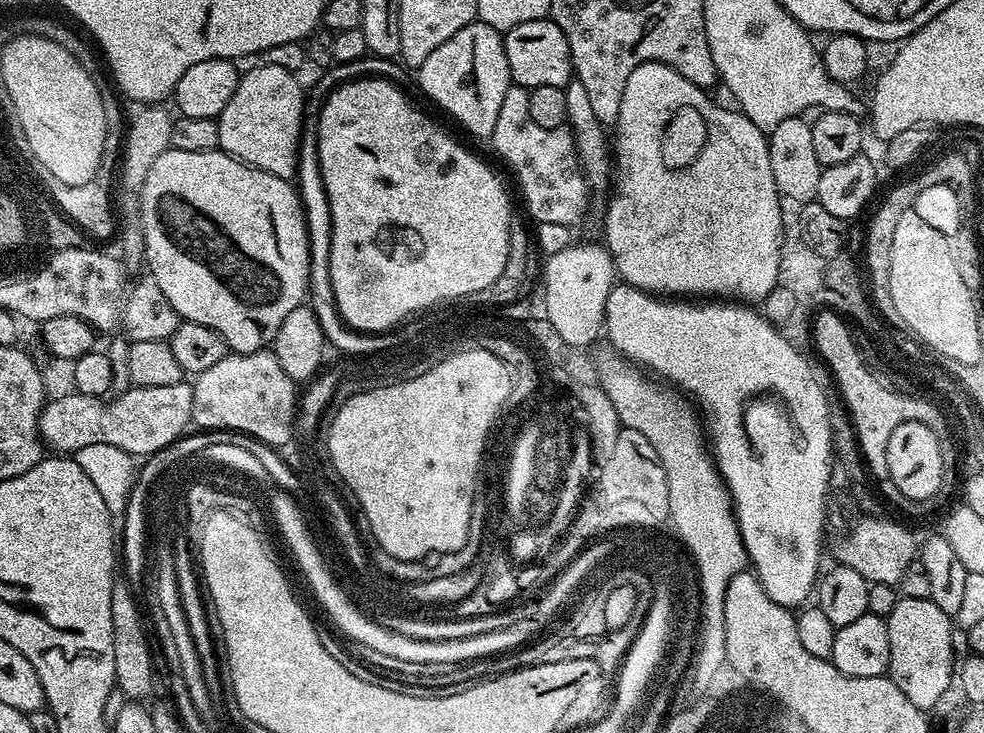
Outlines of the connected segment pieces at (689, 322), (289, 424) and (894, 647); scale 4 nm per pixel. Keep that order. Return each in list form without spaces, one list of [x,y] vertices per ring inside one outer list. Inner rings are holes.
[[[620,282],[606,302],[604,326],[606,340],[608,336],[616,347],[613,349],[625,360],[694,398],[706,417],[710,451],[732,496],[751,571],[774,602],[796,610],[807,596],[809,599],[813,595],[822,572],[820,539],[828,520],[828,483],[834,467],[832,424],[828,421],[828,400],[807,358],[773,321],[752,308],[744,302],[721,302],[716,298],[703,302],[696,298],[665,298]]]
[[[265,350],[262,352],[237,352],[222,358],[222,362],[210,366],[210,370],[199,373],[192,384],[194,406],[192,407],[192,424],[200,430],[228,430],[233,428],[236,432],[249,432],[257,436],[257,441],[281,446],[280,444],[293,443],[294,429],[298,405],[298,384],[288,377],[286,370],[278,366],[275,352]]]
[[[900,598],[893,612],[886,617],[890,634],[890,662],[887,675],[914,702],[914,706],[925,710],[932,707],[954,684],[954,660],[952,664],[953,617],[938,607],[931,598]]]

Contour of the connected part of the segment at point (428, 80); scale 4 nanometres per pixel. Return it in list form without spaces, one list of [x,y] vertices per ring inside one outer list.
[[[479,22],[462,26],[454,38],[446,38],[446,42],[422,62],[418,76],[421,90],[442,111],[449,112],[466,131],[491,137],[494,122],[498,122],[502,98],[506,98],[506,90],[513,83],[501,29]]]

